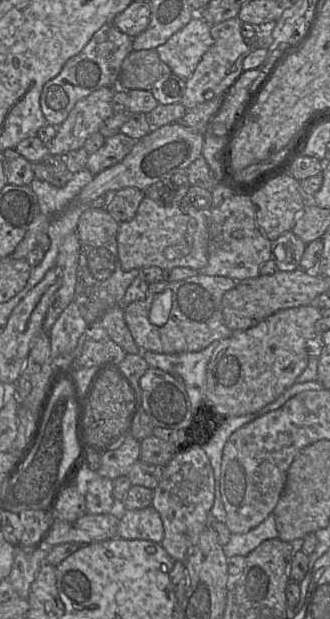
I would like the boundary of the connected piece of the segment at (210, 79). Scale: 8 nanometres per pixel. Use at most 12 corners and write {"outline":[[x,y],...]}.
{"outline":[[235,17],[210,25],[214,43],[185,82],[187,111],[224,96],[252,49]]}

